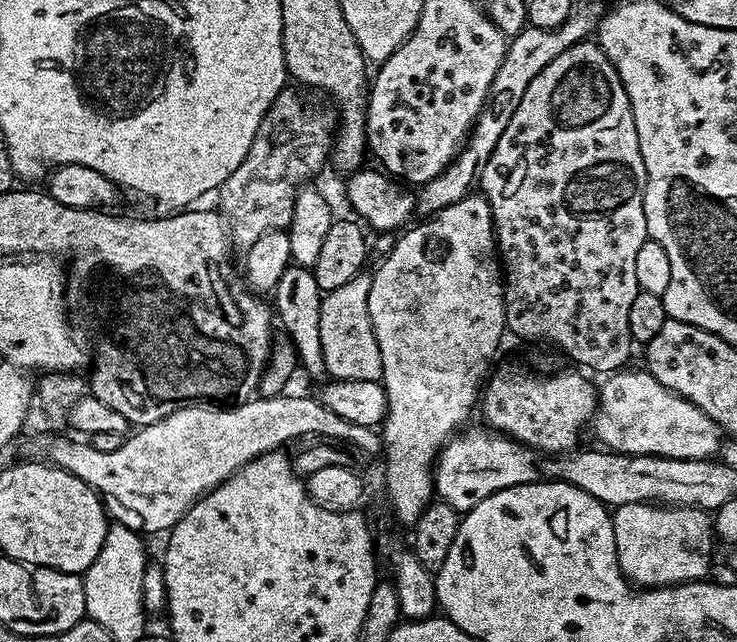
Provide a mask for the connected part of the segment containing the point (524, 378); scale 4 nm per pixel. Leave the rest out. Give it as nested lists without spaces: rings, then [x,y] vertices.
[[[504,364],[500,369],[491,373],[486,387],[482,392],[482,408],[484,404],[483,423],[489,429],[512,437],[517,443],[528,448],[535,449],[537,453],[550,452],[546,454],[569,453],[577,447],[580,440],[580,431],[596,415],[596,401],[598,399],[598,388],[594,383],[587,380],[585,373],[580,370],[576,372],[556,372],[553,376],[543,376],[540,372],[531,372],[520,364]]]

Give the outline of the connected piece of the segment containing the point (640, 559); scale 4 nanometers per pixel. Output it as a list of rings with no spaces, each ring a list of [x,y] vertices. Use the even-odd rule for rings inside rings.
[[[626,504],[611,513],[614,546],[624,575],[641,589],[688,584],[709,575],[714,533],[709,513],[701,508]]]

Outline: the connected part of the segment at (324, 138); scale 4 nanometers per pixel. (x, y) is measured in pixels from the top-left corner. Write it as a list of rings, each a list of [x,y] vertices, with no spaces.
[[[285,86],[276,95],[270,110],[266,110],[258,126],[258,134],[254,134],[254,142],[250,142],[246,158],[242,158],[242,166],[238,166],[238,170],[234,170],[234,174],[230,174],[230,178],[226,178],[226,182],[218,189],[218,211],[226,225],[231,243],[233,240],[240,250],[246,250],[254,242],[258,242],[262,234],[287,229],[294,214],[296,189],[301,182],[311,181],[308,179],[318,175],[320,167],[329,163],[330,149],[337,127],[337,109],[319,91],[307,86]]]

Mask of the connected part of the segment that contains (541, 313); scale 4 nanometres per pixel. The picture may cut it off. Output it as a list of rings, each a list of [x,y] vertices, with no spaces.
[[[581,42],[570,46],[546,70],[542,70],[526,86],[514,118],[510,118],[498,146],[490,154],[490,162],[482,170],[478,181],[479,191],[492,208],[492,227],[496,233],[496,247],[502,261],[502,279],[504,281],[504,323],[507,331],[524,340],[545,340],[556,348],[561,348],[572,360],[577,360],[584,370],[593,368],[596,372],[611,374],[621,371],[634,349],[630,334],[630,306],[640,293],[638,274],[634,271],[634,262],[638,262],[638,250],[650,239],[644,213],[644,191],[646,190],[646,162],[642,162],[642,146],[638,146],[638,130],[634,126],[634,114],[630,110],[630,98],[618,78],[618,70],[606,58],[599,43]]]

